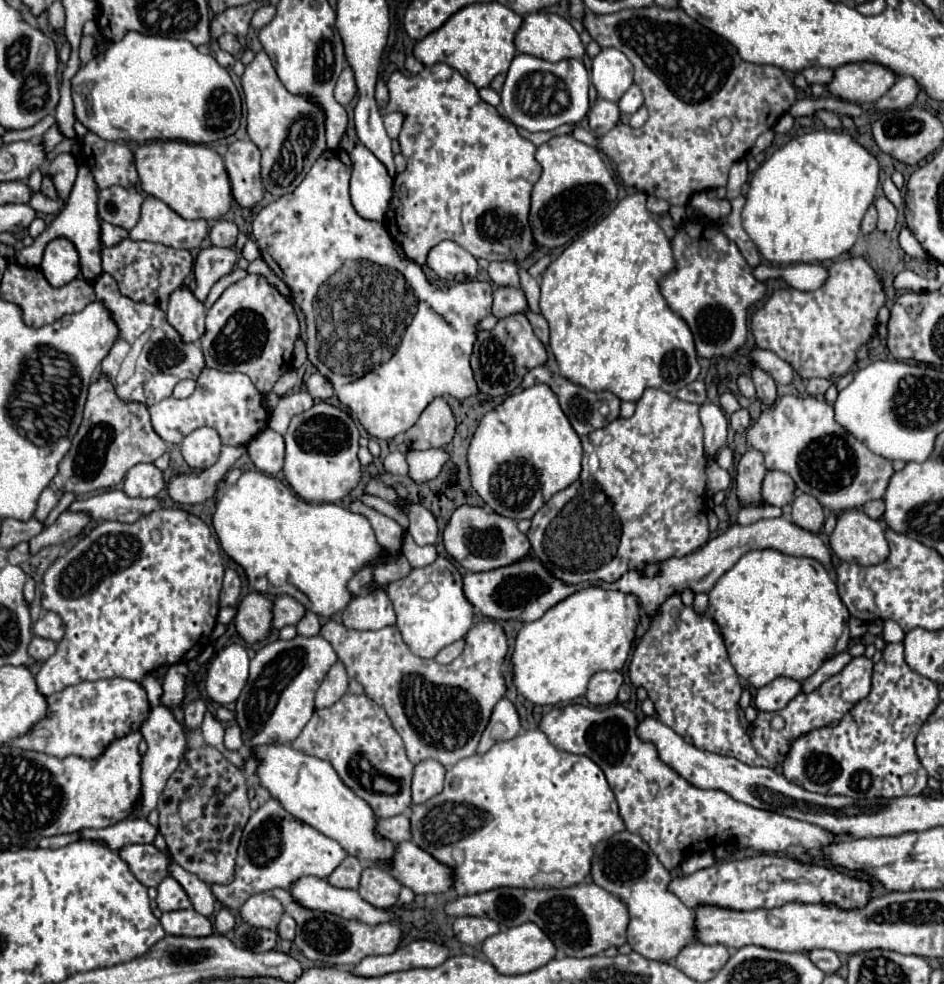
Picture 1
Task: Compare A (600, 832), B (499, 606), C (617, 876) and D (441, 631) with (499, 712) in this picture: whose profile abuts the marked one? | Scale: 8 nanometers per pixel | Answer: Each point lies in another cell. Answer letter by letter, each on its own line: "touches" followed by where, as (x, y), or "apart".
A: touches (498, 741)
B: apart
C: apart
D: apart

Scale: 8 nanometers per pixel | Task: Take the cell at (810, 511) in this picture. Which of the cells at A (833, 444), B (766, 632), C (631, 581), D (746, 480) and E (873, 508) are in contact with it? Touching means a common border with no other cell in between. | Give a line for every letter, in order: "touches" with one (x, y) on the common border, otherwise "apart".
A: touches (814, 498)
B: apart
C: touches (802, 528)
D: apart
E: apart

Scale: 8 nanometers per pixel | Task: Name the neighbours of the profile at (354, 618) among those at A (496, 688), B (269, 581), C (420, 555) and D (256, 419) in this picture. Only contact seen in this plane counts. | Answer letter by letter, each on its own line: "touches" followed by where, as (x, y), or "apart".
A: touches (364, 630)
B: touches (346, 605)
C: apart
D: apart

